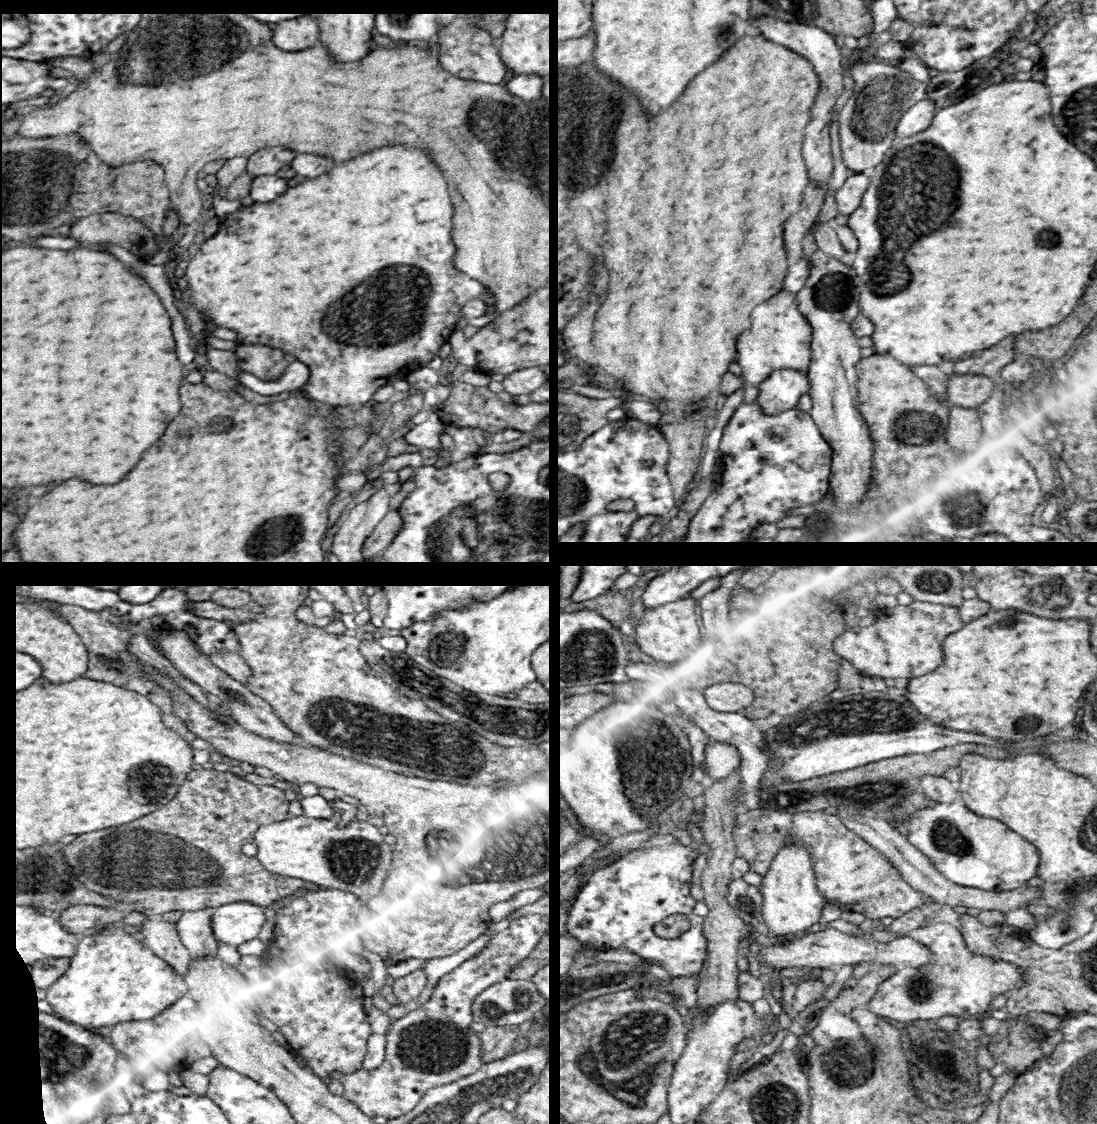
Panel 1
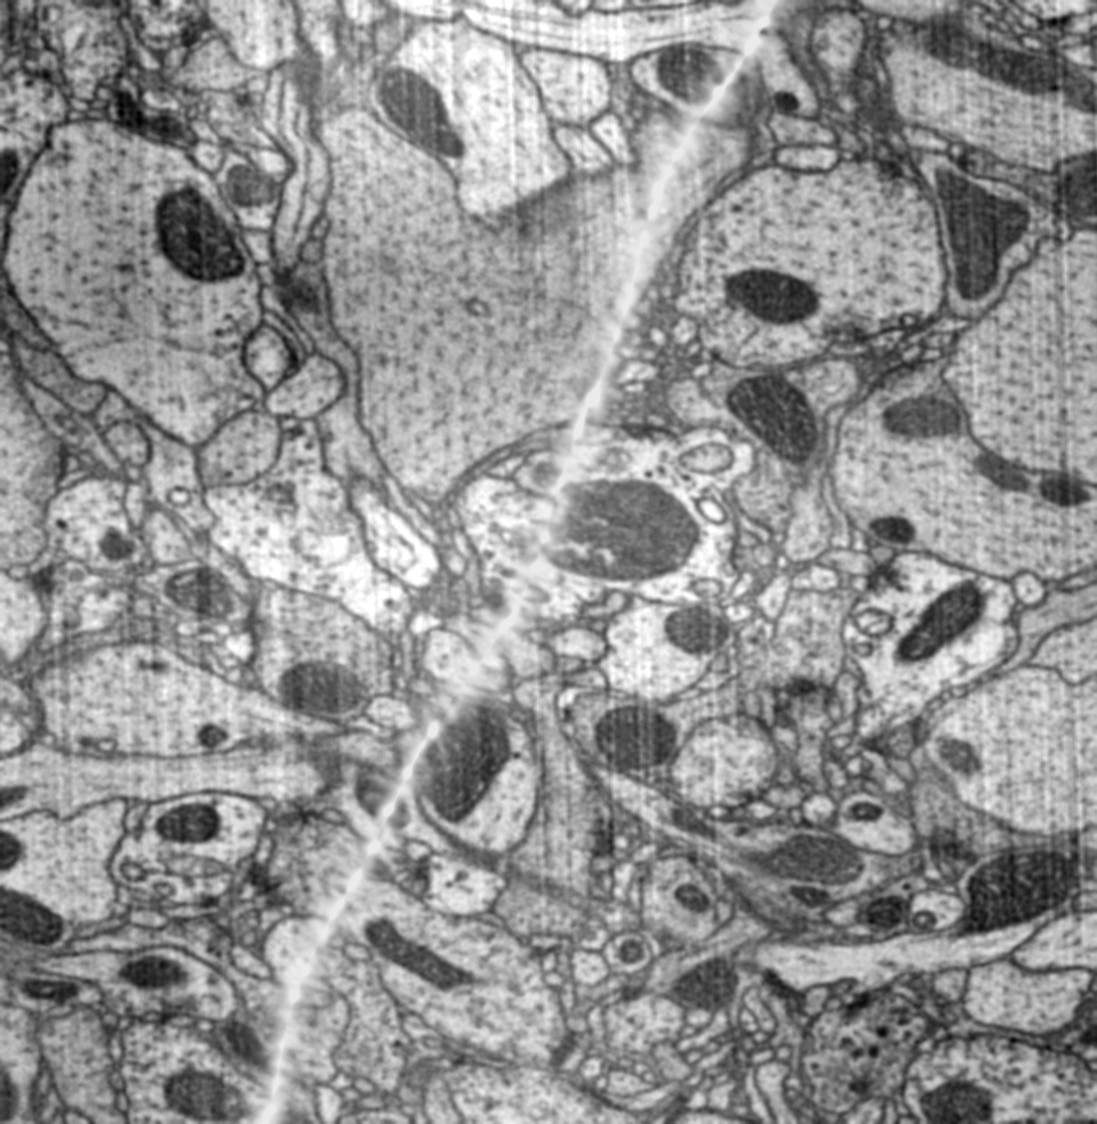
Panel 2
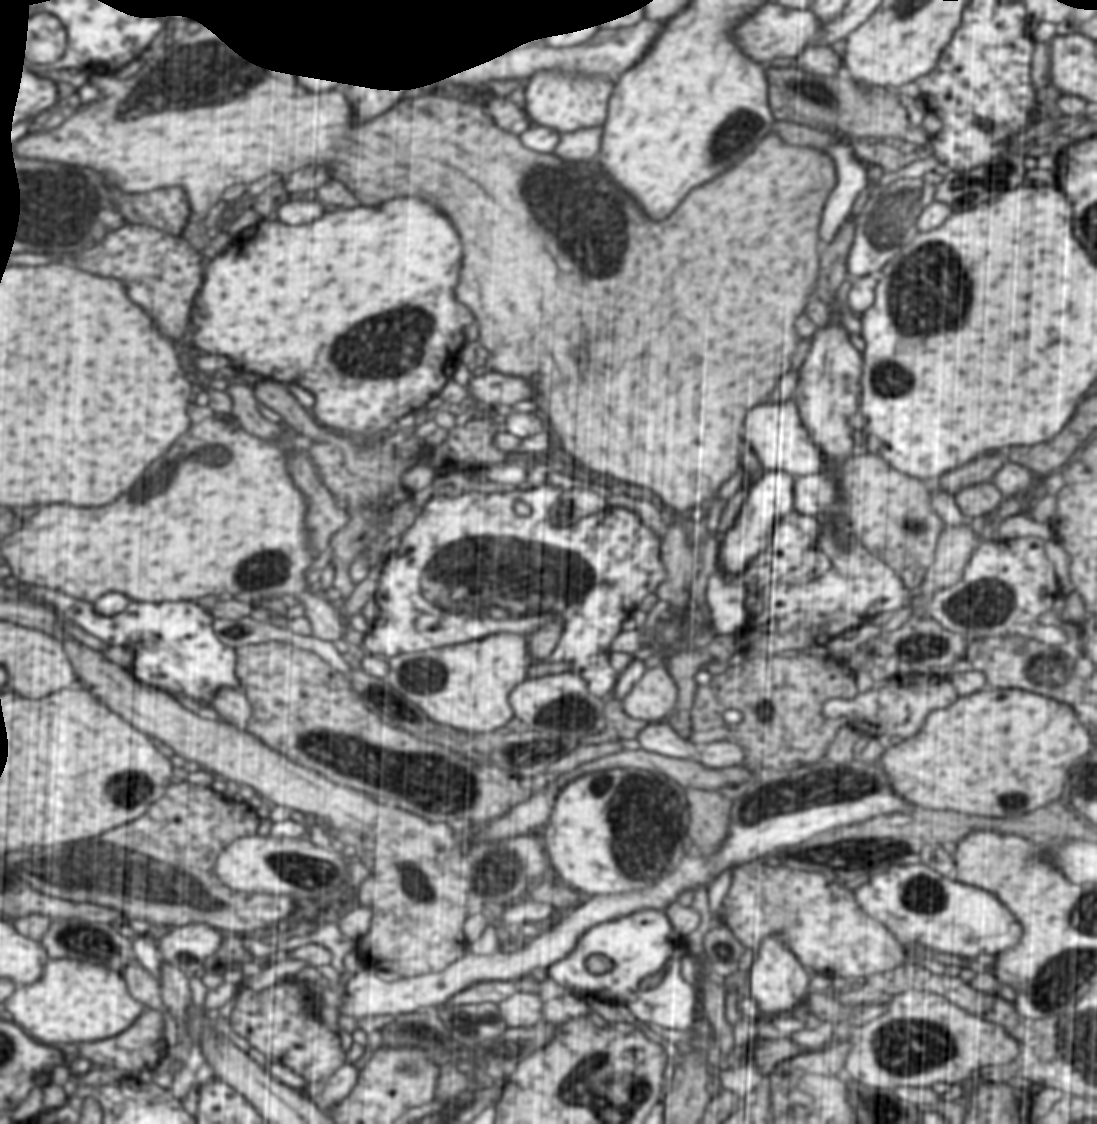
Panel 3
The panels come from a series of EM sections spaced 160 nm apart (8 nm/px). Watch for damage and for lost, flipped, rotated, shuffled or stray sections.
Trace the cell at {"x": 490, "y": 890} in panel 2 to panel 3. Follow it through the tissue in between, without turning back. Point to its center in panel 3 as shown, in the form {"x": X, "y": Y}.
{"x": 640, "y": 944}

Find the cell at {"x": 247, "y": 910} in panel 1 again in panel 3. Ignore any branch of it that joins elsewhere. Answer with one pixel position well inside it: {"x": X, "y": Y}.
{"x": 186, "y": 947}

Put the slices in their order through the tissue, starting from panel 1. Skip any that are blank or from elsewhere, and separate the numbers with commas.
1, 3, 2

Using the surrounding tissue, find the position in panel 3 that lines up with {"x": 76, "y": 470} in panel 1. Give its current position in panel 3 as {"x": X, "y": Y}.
{"x": 84, "y": 487}

